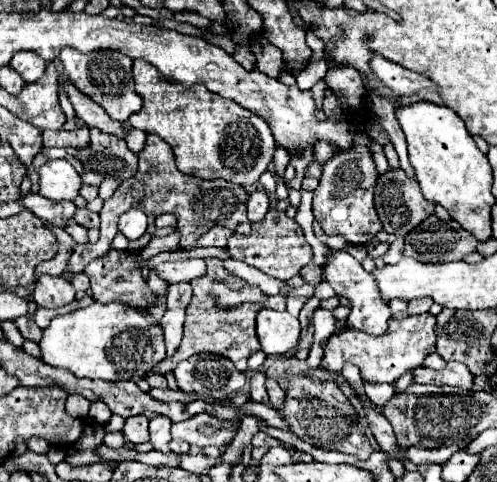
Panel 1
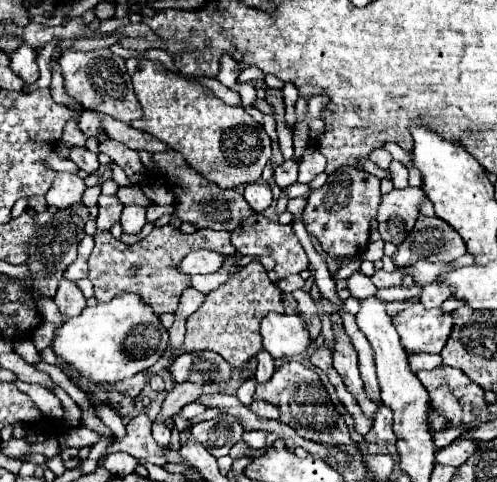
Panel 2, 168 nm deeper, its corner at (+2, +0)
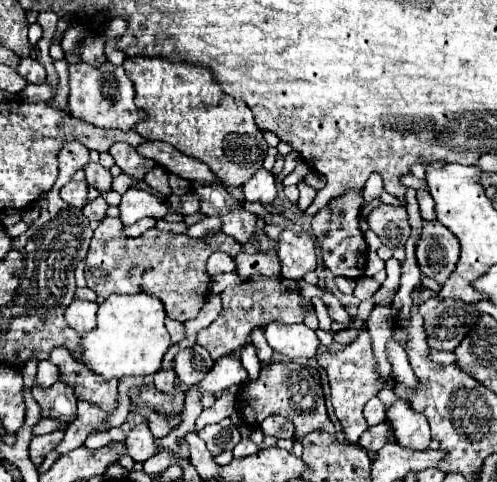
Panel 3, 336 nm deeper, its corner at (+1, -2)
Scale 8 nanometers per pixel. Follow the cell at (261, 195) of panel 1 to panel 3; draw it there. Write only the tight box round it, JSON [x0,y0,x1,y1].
[242,168,276,206]

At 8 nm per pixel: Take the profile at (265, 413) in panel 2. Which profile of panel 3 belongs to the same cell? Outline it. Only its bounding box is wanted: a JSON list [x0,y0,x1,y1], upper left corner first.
[260,416,294,438]

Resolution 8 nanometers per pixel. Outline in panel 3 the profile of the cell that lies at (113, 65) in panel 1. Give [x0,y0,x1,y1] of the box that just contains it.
[68,62,146,130]

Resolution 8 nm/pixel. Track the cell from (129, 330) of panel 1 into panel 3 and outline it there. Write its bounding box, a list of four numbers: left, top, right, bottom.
[82,294,172,380]

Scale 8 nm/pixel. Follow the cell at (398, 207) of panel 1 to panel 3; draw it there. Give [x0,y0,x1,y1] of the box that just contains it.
[366,204,410,250]

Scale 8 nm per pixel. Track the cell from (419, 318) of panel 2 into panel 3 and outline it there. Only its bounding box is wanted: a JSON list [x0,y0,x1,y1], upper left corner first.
[418,298,478,350]

